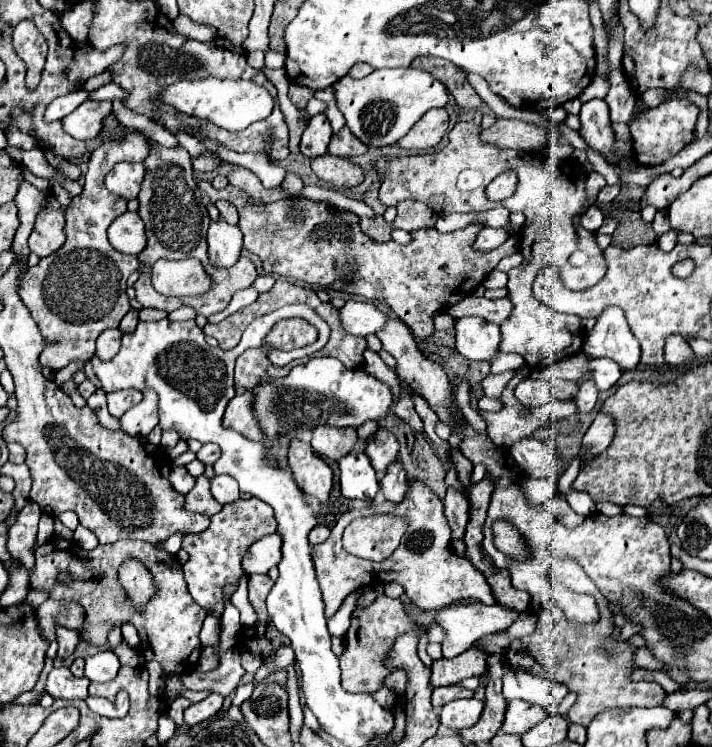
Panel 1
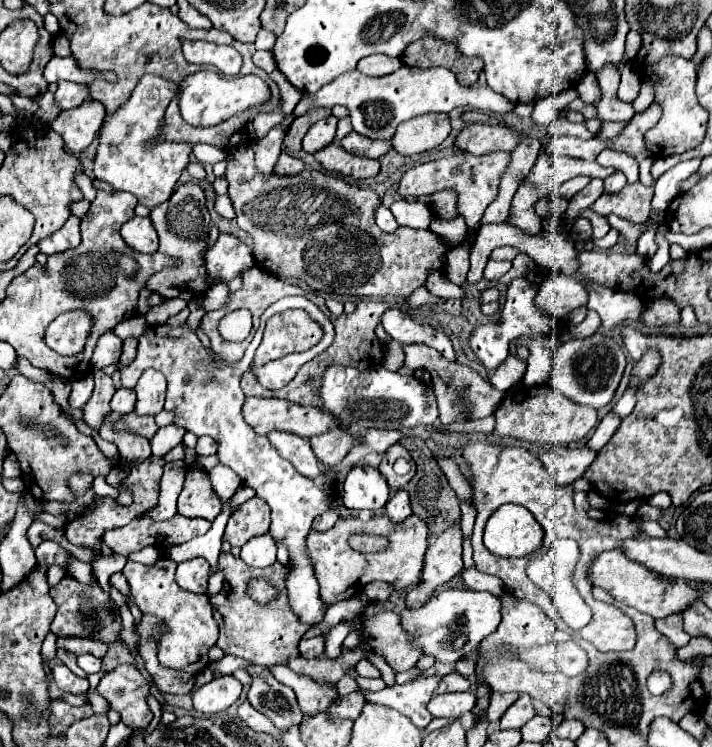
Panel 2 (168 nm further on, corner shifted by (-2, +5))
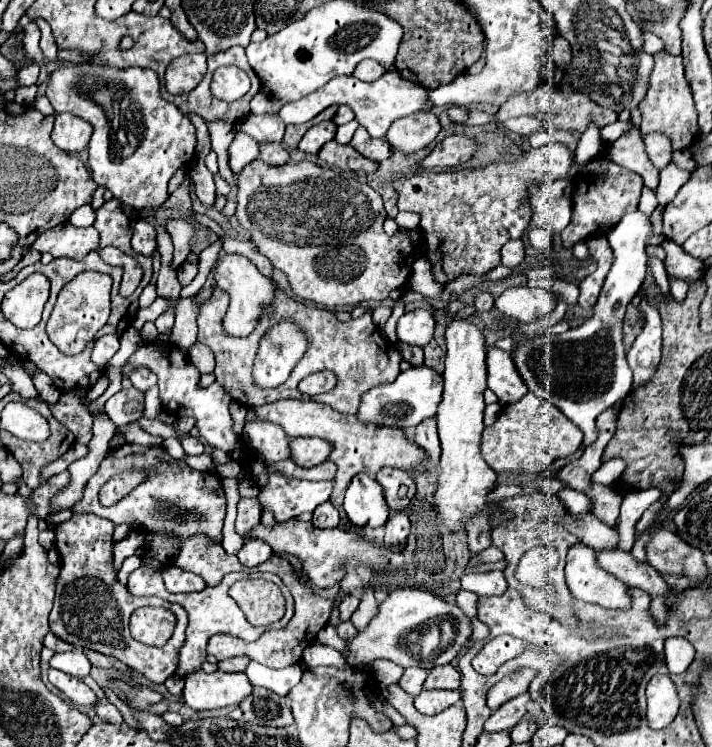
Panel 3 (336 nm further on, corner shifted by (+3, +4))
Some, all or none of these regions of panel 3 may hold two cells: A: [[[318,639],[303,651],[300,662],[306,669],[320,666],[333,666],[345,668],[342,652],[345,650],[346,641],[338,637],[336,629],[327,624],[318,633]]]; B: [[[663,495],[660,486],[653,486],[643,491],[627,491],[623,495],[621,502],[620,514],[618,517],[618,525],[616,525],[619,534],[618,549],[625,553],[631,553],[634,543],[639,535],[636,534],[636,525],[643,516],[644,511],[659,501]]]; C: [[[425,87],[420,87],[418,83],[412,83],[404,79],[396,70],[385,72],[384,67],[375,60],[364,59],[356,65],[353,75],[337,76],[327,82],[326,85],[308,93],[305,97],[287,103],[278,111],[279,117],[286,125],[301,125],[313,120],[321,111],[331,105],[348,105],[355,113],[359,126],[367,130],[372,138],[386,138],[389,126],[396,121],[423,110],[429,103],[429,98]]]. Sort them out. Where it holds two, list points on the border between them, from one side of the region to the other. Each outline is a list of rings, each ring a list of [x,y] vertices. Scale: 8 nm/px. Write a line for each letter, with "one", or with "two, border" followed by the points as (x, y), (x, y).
A: two, border (317, 640), (332, 646), (341, 654)
B: one
C: two, border (385, 73), (373, 81), (361, 80), (352, 75)

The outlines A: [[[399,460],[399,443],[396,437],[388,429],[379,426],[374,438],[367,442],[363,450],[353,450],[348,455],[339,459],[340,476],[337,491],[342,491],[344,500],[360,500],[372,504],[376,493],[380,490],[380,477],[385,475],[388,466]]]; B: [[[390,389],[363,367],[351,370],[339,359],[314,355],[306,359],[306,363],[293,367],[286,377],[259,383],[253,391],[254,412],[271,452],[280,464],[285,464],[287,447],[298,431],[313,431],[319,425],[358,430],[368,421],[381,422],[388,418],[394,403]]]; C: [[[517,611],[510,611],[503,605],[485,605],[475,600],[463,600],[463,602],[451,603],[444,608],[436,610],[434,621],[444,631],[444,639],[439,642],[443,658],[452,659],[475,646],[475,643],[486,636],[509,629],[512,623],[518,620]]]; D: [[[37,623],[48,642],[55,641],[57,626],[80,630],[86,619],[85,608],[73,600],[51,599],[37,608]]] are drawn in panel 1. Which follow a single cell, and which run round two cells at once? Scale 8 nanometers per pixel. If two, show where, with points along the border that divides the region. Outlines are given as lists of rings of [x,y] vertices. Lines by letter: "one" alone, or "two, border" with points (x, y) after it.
A: two, border (363, 450), (371, 464), (379, 477)
B: one
C: one
D: one

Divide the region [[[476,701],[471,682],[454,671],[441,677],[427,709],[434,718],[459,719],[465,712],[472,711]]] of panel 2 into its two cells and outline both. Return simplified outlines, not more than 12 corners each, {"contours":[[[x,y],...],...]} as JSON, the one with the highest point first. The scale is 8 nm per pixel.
{"contours":[[[457,671],[441,677],[433,695],[467,692],[473,687]],[[474,688],[433,695],[434,718],[459,719],[476,706]]]}

